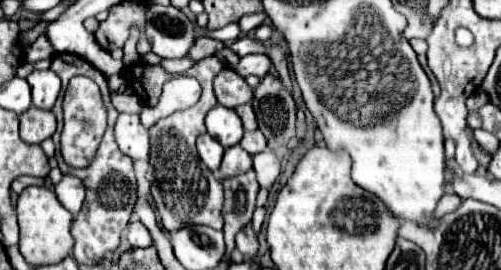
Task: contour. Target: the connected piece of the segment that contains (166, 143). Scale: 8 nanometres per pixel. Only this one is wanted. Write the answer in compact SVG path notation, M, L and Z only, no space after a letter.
M205 57L197 61L193 67L187 69L185 75L195 77L201 87L201 99L197 105L185 111L177 111L161 121L157 121L149 129L151 139L151 157L149 163L153 167L153 183L151 183L151 195L155 201L155 207L159 211L161 223L167 231L177 231L185 225L209 225L213 229L223 229L223 185L219 179L213 177L213 173L199 161L195 139L205 131L205 115L209 109L217 105L215 93L213 93L213 77L217 77L225 65L215 57Z

